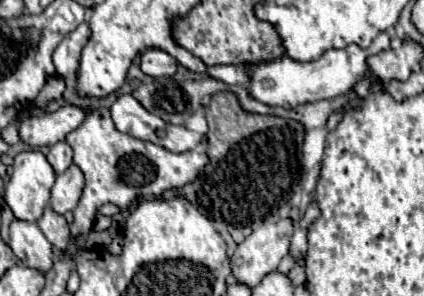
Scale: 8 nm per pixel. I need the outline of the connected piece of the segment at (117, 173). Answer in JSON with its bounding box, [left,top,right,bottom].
[66,108,208,236]

